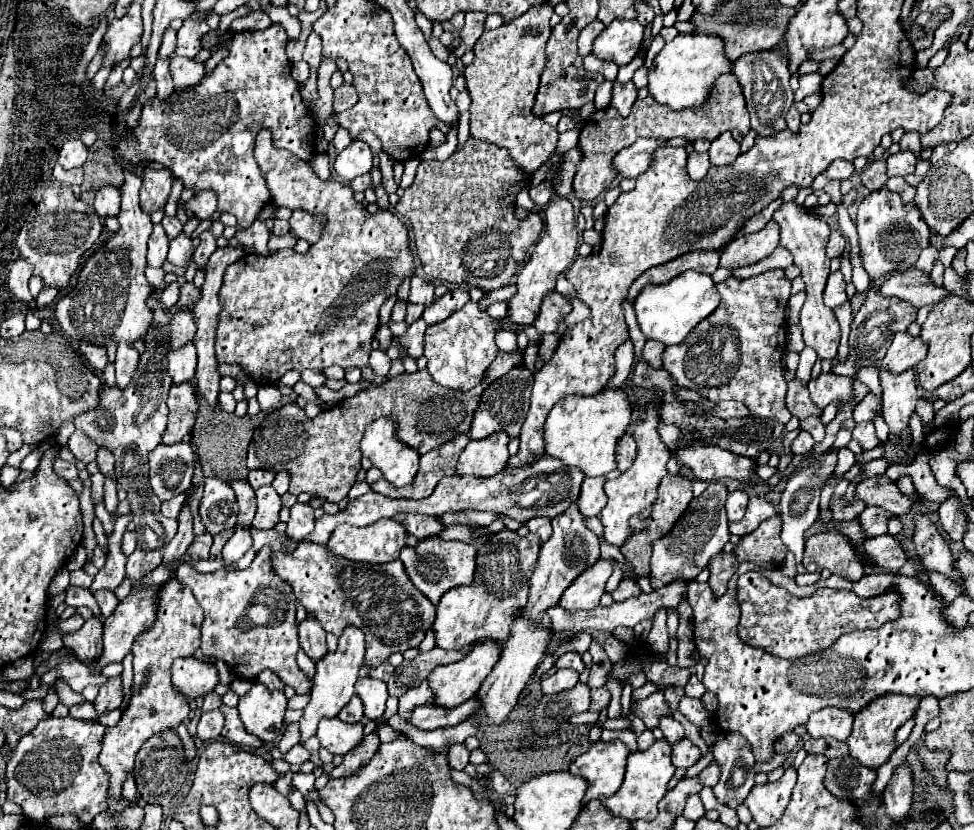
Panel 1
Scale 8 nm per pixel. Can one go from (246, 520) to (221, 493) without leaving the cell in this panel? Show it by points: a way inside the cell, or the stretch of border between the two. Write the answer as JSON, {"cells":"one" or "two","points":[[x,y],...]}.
{"cells":"two","points":[[229,482],[230,486],[232,487],[232,490],[234,490],[235,492],[239,508],[239,512],[236,518],[236,525]]}

